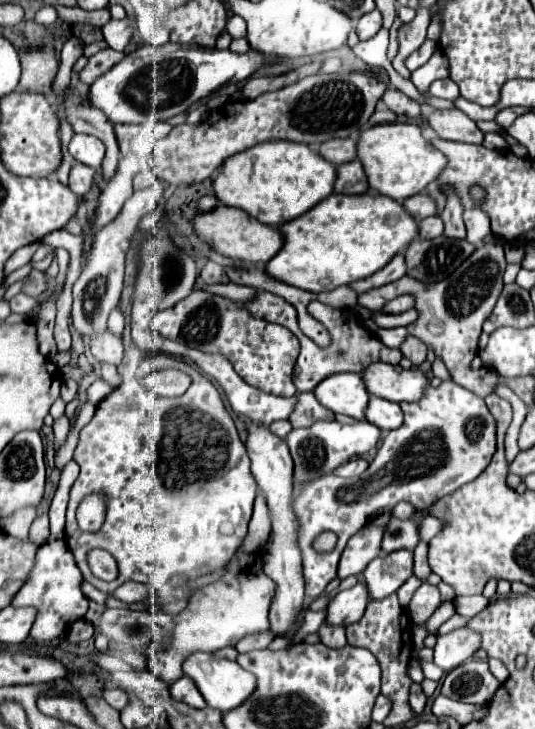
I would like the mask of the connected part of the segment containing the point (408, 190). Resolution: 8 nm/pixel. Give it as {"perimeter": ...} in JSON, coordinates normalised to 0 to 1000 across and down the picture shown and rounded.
{"perimeter":[[[712,169],[686,174],[675,182],[667,202],[690,257],[738,276],[757,276],[779,265],[791,265],[794,257],[836,229],[836,215],[828,215],[828,210],[821,210],[772,169]]]}

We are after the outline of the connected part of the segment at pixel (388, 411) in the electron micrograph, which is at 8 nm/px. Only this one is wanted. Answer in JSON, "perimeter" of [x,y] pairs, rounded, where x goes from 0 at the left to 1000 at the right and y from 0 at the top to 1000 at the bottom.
{"perimeter":[[[693,545],[686,564],[682,564],[682,575],[697,583],[705,583],[716,591],[731,591],[742,588],[753,580],[753,564],[742,553],[723,550],[723,547],[708,547],[708,545]]]}

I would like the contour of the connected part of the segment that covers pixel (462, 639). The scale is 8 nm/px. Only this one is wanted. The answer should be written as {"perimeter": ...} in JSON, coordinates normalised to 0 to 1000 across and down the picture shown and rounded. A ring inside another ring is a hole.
{"perimeter":[[[862,860],[836,871],[821,871],[809,909],[824,915],[832,923],[839,923],[895,890],[895,879],[895,868],[884,868],[873,860]]]}

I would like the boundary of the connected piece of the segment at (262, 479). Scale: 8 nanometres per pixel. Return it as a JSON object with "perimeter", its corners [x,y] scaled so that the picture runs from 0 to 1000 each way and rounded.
{"perimeter":[[[465,586],[465,599],[462,599],[462,621],[469,630],[469,649],[484,665],[484,674],[495,679],[499,693],[503,693],[503,712],[507,712],[507,742],[499,742],[488,753],[492,761],[492,783],[499,791],[507,791],[518,802],[514,819],[507,824],[507,838],[503,838],[503,852],[507,852],[507,866],[510,871],[529,871],[544,863],[544,857],[555,852],[559,841],[566,838],[566,770],[559,759],[559,745],[555,745],[555,728],[559,728],[559,709],[551,706],[548,698],[548,684],[551,684],[551,671],[548,671],[548,630],[540,624],[536,610],[529,602],[510,597],[499,586]]]}

